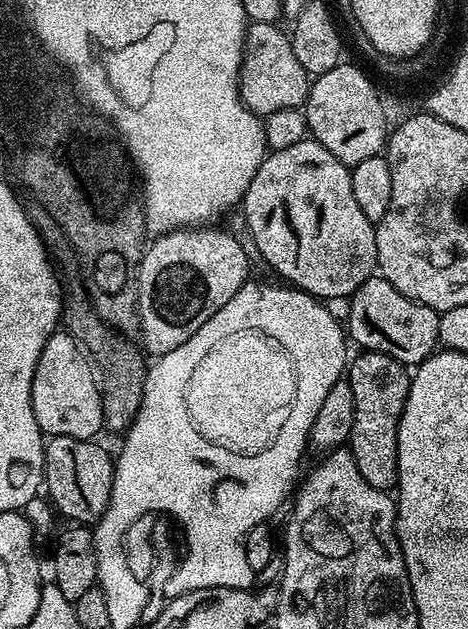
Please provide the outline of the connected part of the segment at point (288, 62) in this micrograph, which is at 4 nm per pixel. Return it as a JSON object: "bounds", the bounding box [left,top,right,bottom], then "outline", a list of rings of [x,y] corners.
{"bounds":[239,22,311,116],"outline":[[[251,22],[247,27],[247,35],[243,37],[243,63],[239,65],[239,99],[253,113],[268,116],[281,109],[299,108],[306,103],[307,93],[311,90],[309,75],[297,60],[297,52],[293,52],[293,44],[286,29],[274,22]]]}

